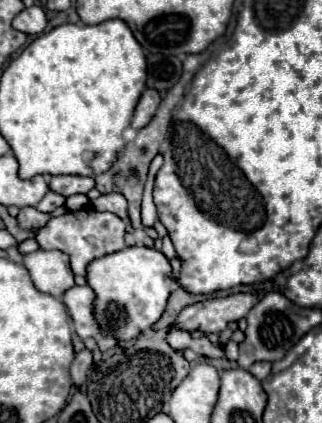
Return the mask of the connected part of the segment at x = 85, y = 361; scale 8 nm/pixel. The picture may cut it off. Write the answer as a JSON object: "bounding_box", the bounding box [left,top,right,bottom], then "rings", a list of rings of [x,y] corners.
{"bounding_box":[71,349,91,383],"rings":[[[83,349],[75,355],[75,361],[71,363],[71,379],[73,383],[85,383],[85,371],[91,367],[91,351]]]}

